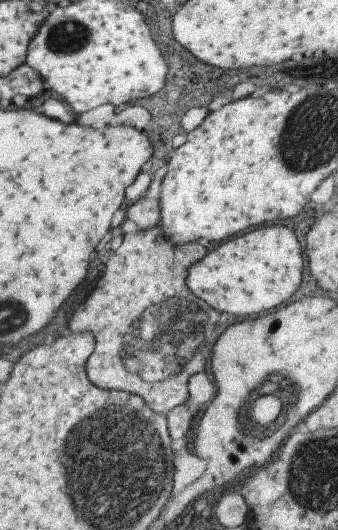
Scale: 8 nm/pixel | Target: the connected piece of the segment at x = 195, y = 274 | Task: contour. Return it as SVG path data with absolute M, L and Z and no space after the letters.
M270 224L256 228L256 232L250 234L246 232L232 240L226 240L212 252L207 252L202 260L198 260L187 269L185 284L192 296L196 296L218 313L254 318L284 304L298 288L300 280L302 280L302 256L294 232L282 224Z

